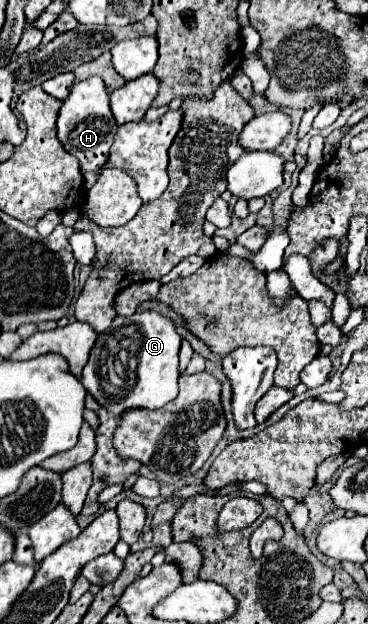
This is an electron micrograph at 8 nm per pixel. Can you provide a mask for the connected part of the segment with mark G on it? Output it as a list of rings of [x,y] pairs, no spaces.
[[[138,310],[132,316],[116,316],[108,332],[102,332],[92,348],[90,360],[82,372],[84,388],[96,402],[120,416],[128,408],[158,410],[178,394],[180,376],[180,334],[174,320],[158,310]]]

